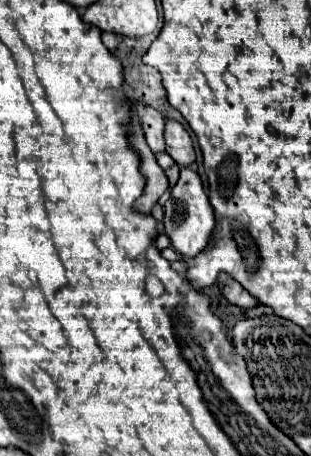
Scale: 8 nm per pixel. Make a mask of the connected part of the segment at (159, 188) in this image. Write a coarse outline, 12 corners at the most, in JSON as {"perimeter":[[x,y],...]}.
{"perimeter":[[133,109],[133,147],[141,153],[141,171],[147,177],[143,195],[135,201],[137,211],[151,207],[169,187],[163,169],[145,143]]}

